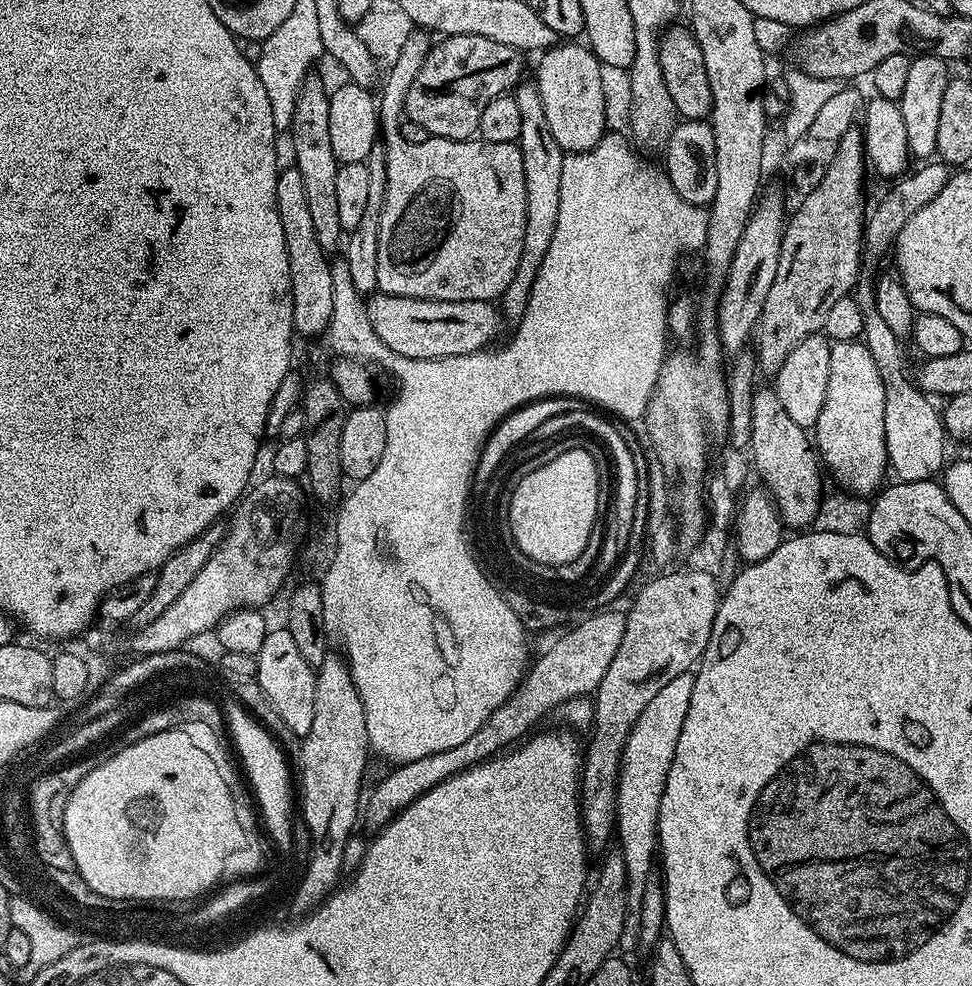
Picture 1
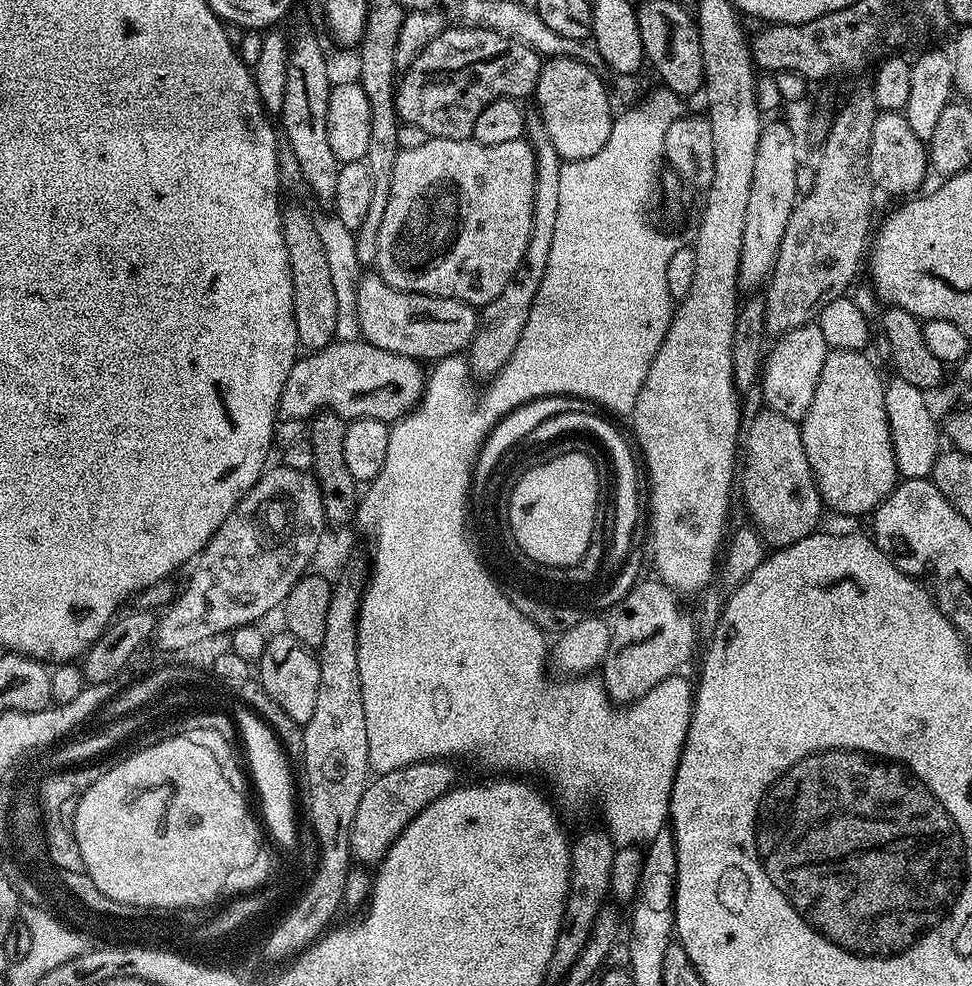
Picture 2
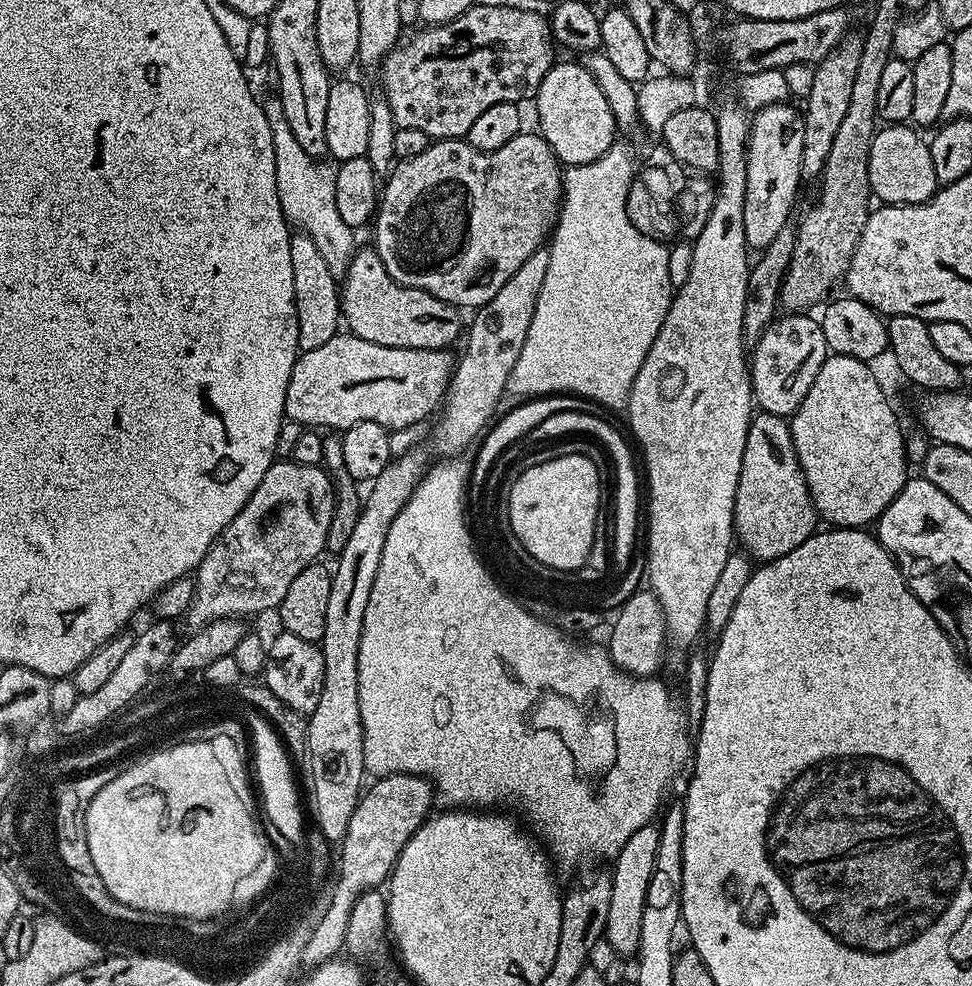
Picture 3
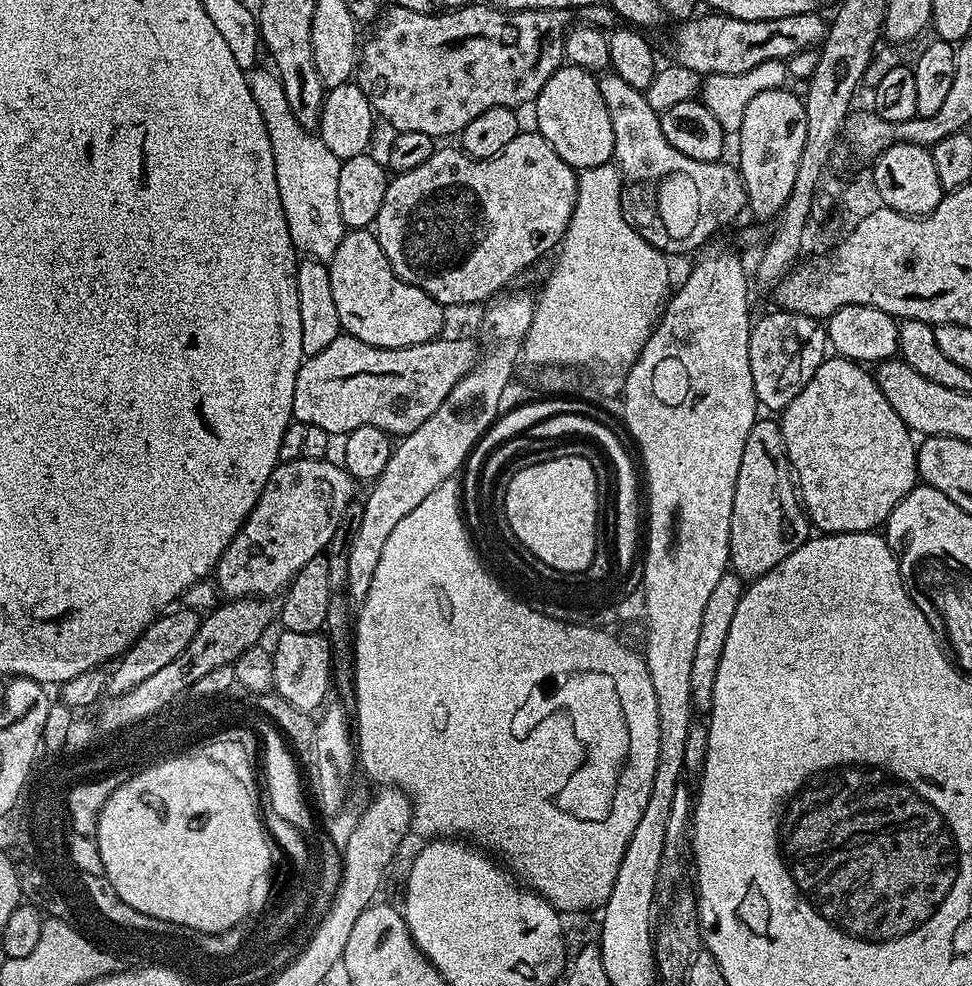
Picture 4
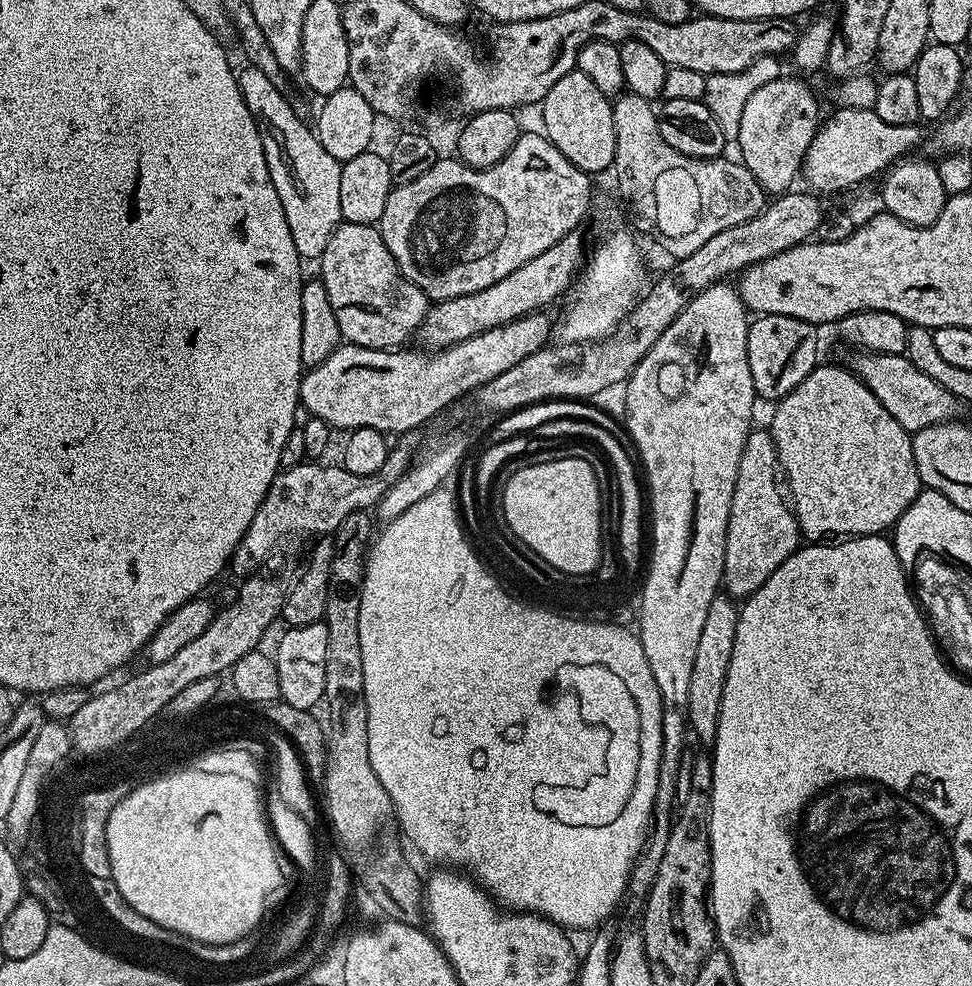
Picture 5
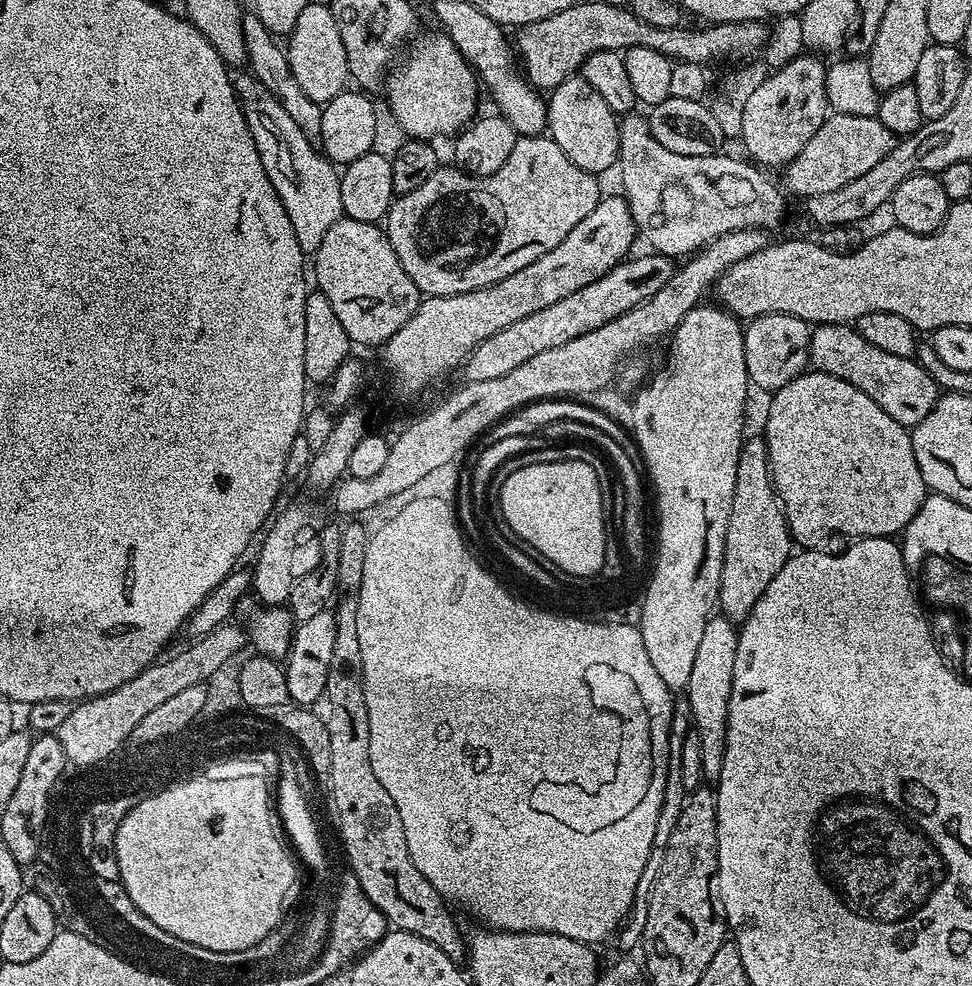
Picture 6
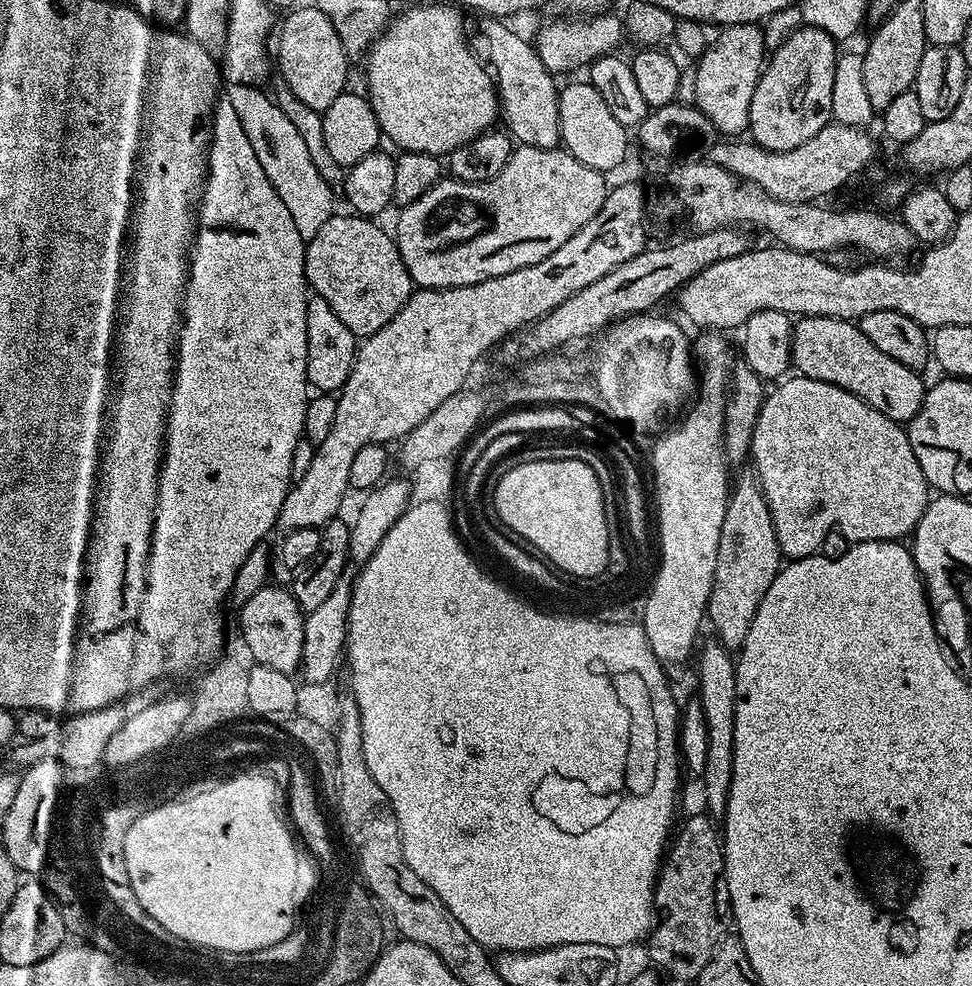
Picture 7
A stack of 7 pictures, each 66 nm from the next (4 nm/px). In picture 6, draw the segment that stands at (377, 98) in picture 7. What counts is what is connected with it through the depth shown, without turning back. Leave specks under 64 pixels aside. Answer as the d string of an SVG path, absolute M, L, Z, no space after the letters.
M435 31L428 32L425 36L417 35L407 49L407 52L409 51L408 57L404 61L401 59L386 76L388 108L392 111L397 126L405 132L403 135L413 140L432 142L437 139L436 135L450 135L449 137L451 137L453 134L459 133L461 129L471 124L477 115L476 99L479 98L480 92L482 93L476 73L472 71L472 67L464 60L458 46L454 46L454 42L443 31Z

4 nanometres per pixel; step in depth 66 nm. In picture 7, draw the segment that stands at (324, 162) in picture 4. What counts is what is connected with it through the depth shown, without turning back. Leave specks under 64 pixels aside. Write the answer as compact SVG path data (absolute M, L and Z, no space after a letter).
M228 84L226 95L230 106L234 106L234 114L238 114L238 122L242 122L242 130L246 130L246 138L250 138L250 146L254 146L254 154L258 154L262 170L266 170L266 178L270 178L274 190L278 190L278 198L282 198L286 210L290 210L290 218L294 218L298 234L302 234L307 242L334 214L334 188L318 174L297 127L264 90L260 86Z

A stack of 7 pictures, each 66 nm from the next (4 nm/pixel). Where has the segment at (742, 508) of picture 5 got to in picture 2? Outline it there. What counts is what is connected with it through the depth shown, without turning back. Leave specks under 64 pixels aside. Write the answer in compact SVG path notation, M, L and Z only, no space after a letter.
M763 410L752 421L747 421L746 435L742 440L742 483L745 488L744 502L747 519L760 533L765 545L773 549L789 548L794 542L811 536L821 527L820 512L825 511L824 501L820 499L820 491L810 468L810 458L806 458L806 446L802 446L802 434L797 421L783 417L771 410Z

